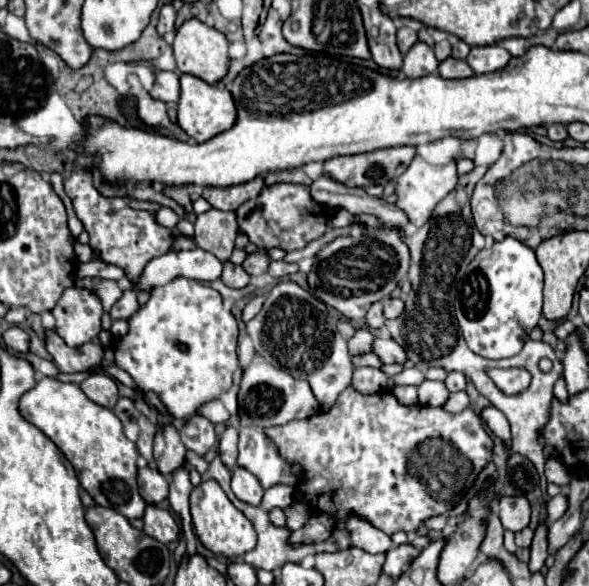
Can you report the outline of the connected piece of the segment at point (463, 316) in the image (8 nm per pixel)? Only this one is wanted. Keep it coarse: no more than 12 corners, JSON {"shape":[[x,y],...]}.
{"shape":[[517,238],[467,266],[455,318],[491,360],[521,352],[543,270]]}

